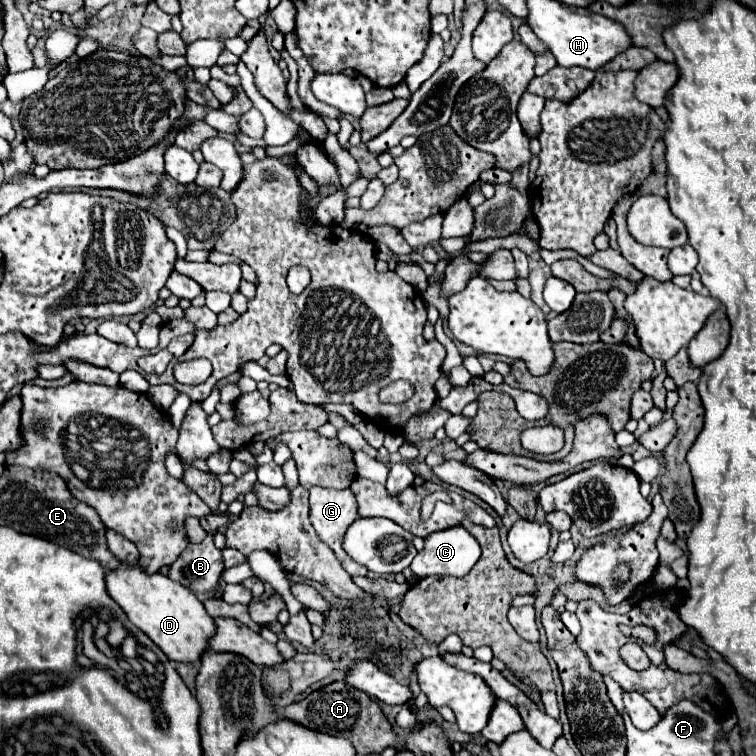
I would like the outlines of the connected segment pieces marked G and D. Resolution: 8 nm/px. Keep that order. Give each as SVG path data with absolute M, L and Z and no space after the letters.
M312 486L310 488L310 522L316 530L316 534L320 536L320 540L332 548L332 552L336 554L336 558L340 560L340 564L344 566L344 570L352 576L366 576L366 568L362 564L356 564L346 550L342 548L342 538L348 530L348 526L358 518L358 504L356 504L356 494L350 488L344 490L328 490L328 488L320 488L320 486Z
M120 564L116 570L106 572L106 590L126 612L128 620L158 644L170 660L198 662L208 648L206 640L214 632L214 620L208 616L204 604L186 586L176 584L162 572L146 574L136 564Z

